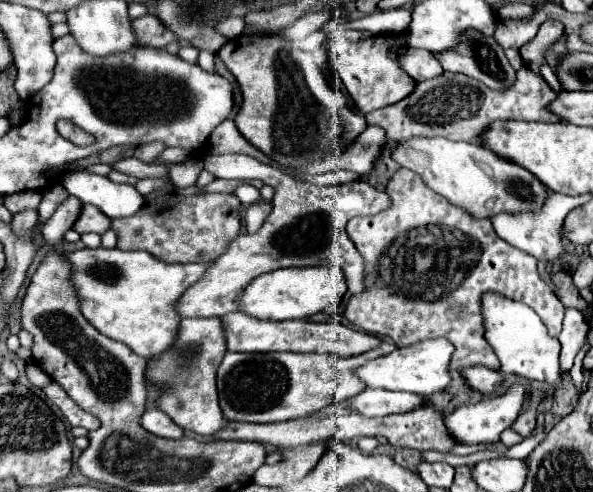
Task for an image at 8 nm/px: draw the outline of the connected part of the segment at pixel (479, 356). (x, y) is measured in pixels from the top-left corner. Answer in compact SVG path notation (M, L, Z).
M400 168L386 184L386 194L390 196L390 206L386 210L374 216L358 216L348 222L348 236L366 262L364 276L370 278L368 290L352 294L346 304L344 316L352 328L374 336L388 336L396 342L396 346L408 346L426 338L446 338L456 348L450 360L450 370L460 370L474 364L484 364L498 370L498 358L482 336L480 318L480 294L494 290L530 306L546 324L548 334L558 336L564 306L556 298L554 290L540 280L534 256L498 238L490 220L474 220L466 210L454 208L450 200L426 188L420 176L416 176L412 170Z

